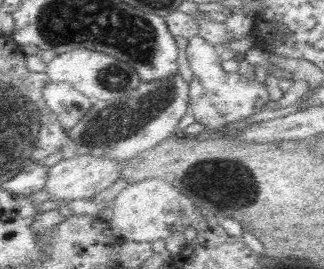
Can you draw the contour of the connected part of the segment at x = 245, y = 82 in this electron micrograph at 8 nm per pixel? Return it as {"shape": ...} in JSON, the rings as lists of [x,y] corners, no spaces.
{"shape":[[[189,37],[186,54],[192,69],[188,109],[195,116],[195,121],[206,125],[207,130],[227,131],[226,123],[241,121],[253,113],[262,111],[262,105],[269,101],[265,82],[249,80],[239,72],[225,72],[221,68],[220,50],[207,44],[203,37]]]}

